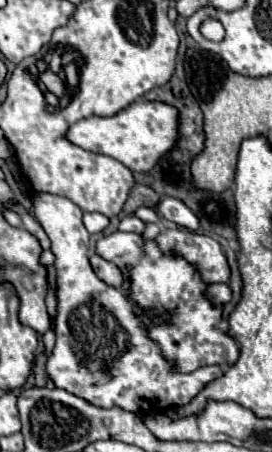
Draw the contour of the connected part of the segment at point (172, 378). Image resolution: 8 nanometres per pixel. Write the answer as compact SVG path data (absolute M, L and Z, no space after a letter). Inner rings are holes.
M38 193L34 197L34 213L50 237L52 253L56 255L56 345L48 357L46 371L58 389L102 409L120 407L138 413L142 401L156 409L182 407L224 373L218 365L200 367L192 373L174 373L168 369L168 363L156 343L146 337L144 325L134 315L124 293L94 275L88 263L90 233L82 223L82 209L78 205L66 197Z

